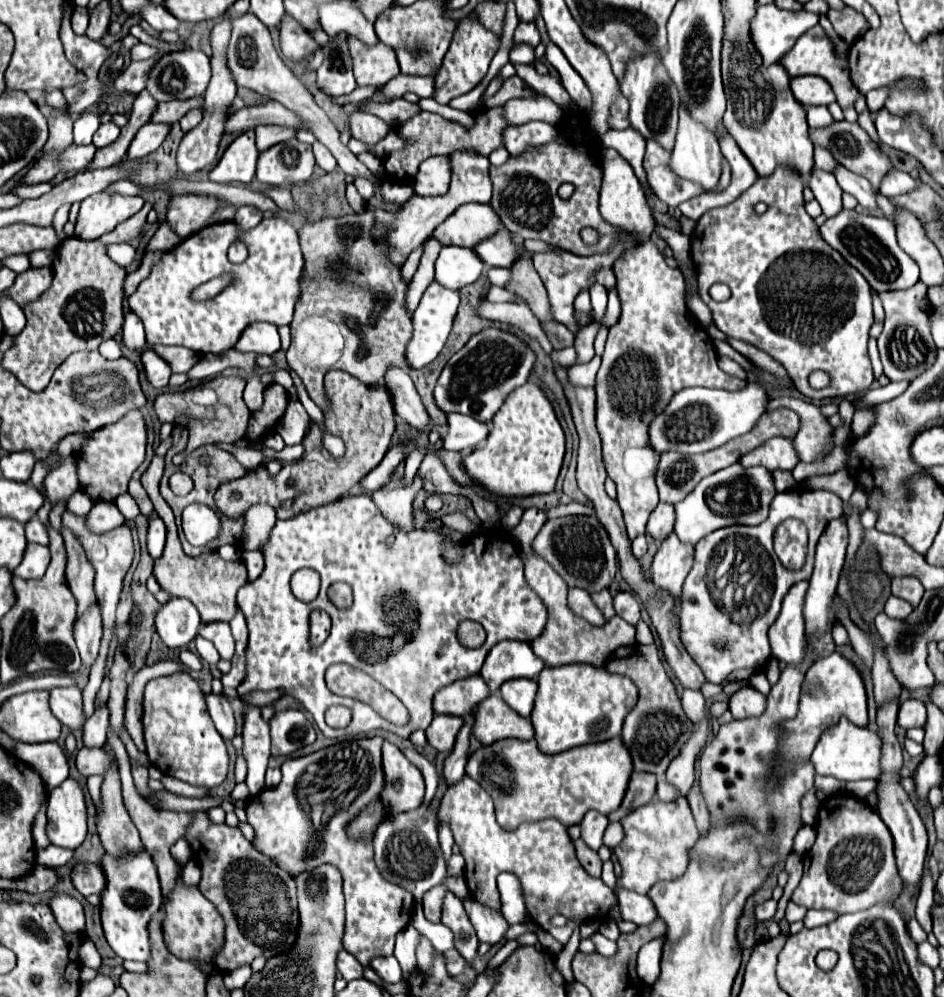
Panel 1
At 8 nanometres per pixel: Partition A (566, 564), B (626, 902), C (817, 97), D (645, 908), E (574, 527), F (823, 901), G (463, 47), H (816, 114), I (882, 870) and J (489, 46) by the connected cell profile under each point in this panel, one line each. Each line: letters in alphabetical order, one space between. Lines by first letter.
A E
B D
C
F I
G J
H

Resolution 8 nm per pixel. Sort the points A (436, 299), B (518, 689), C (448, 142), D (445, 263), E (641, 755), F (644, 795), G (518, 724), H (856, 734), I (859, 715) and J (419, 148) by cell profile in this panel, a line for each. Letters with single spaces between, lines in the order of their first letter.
A
B
C J
D
E
F
G
H
I

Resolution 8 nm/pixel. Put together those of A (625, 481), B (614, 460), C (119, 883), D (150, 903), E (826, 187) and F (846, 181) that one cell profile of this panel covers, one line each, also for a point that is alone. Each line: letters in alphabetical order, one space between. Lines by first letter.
A B
C D
E
F

